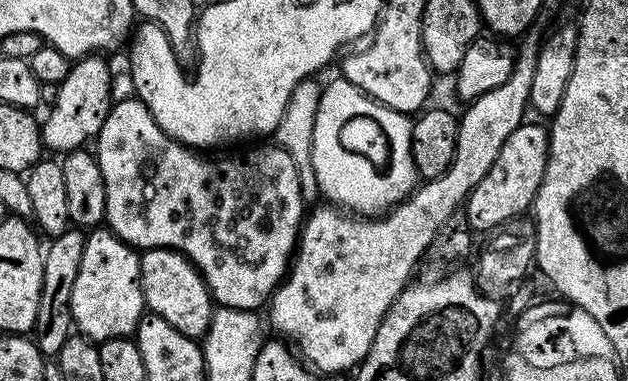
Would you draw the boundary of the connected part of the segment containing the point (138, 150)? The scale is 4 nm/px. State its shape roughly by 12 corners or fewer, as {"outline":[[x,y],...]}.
{"outline":[[137,96],[98,133],[104,222],[257,311],[304,221],[277,144],[205,166]]}

